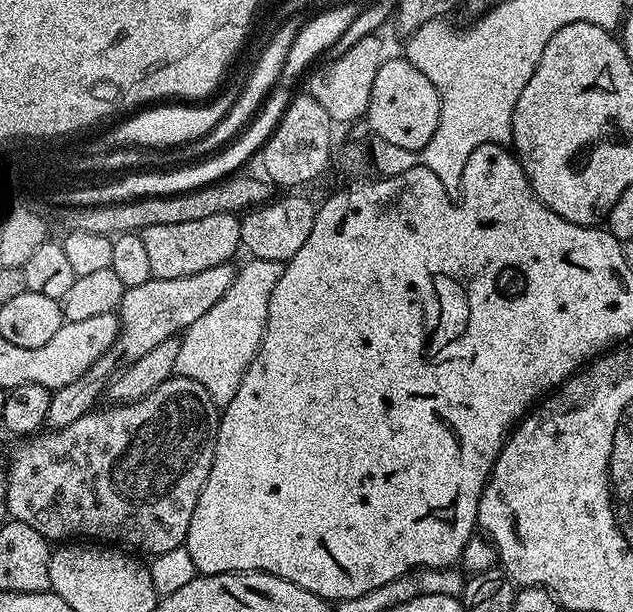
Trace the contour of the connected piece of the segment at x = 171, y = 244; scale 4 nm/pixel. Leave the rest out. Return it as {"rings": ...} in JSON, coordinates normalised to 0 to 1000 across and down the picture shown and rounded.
{"rings":[[[341,351],[314,361],[283,361],[283,368],[239,368],[220,382],[242,454],[302,453],[321,446],[321,440],[333,440],[333,433],[352,433],[370,422],[367,417],[381,404],[381,358],[374,351]]]}

